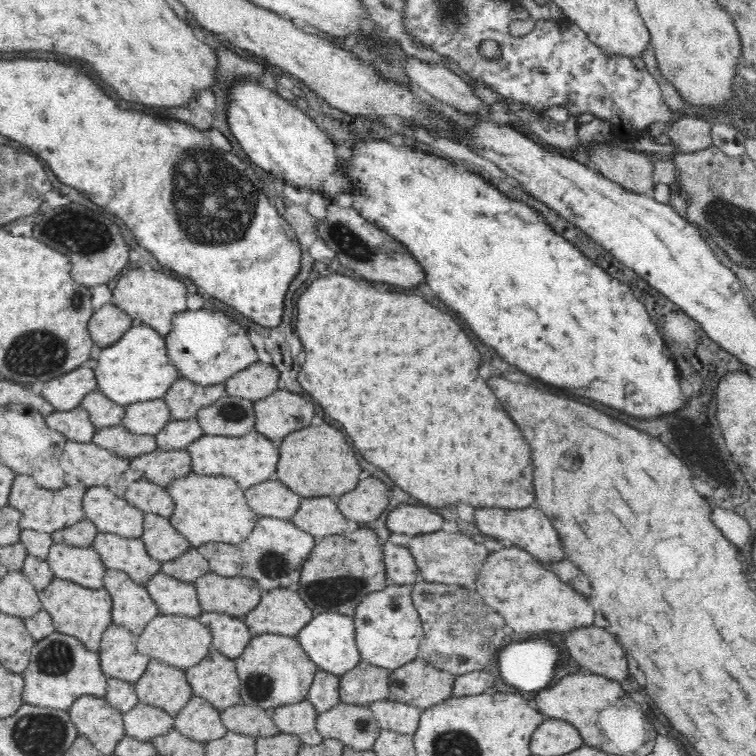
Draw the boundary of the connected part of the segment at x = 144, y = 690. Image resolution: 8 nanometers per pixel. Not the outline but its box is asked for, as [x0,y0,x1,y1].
[133,658,193,717]

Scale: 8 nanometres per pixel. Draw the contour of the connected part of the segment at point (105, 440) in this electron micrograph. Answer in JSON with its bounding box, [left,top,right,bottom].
[92,424,158,459]

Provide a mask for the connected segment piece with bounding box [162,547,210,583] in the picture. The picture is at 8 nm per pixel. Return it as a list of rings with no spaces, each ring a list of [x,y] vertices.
[[[191,547],[178,559],[163,564],[162,572],[174,576],[181,581],[192,583],[199,576],[210,572],[207,556],[201,555],[196,547]]]

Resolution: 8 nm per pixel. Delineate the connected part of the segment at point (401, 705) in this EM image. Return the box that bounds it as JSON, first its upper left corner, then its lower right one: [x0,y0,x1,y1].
[368,699,423,736]

